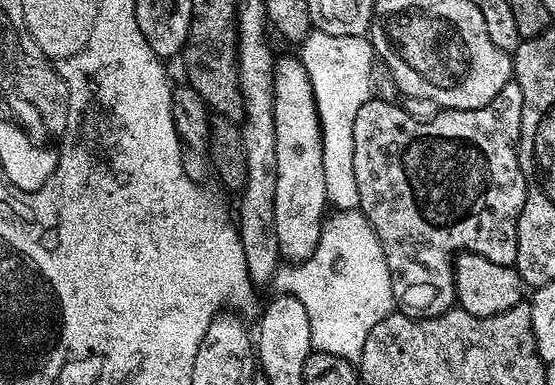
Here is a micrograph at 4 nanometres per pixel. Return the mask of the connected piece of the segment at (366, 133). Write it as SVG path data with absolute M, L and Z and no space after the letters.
M511 80L500 88L500 92L484 108L475 110L447 110L437 111L435 118L425 122L422 118L413 118L406 110L401 110L394 102L385 102L378 96L371 96L364 108L356 112L356 124L352 128L354 137L354 155L352 165L356 167L356 188L360 192L358 205L372 224L376 236L380 240L380 248L384 248L384 260L388 260L388 272L392 276L392 292L395 303L403 311L413 312L418 316L437 318L445 310L455 305L454 297L454 260L459 252L479 254L496 264L513 266L516 260L516 248L518 247L518 217L524 208L526 199L526 181L522 175L522 169L518 163L518 141L520 140L520 124L522 123L522 105L524 104L524 92L520 84Z

